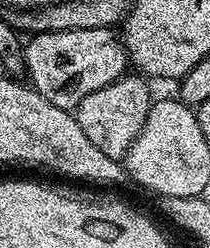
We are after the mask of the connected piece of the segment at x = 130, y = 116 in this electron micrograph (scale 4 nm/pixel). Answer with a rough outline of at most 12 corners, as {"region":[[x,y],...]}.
{"region":[[143,76],[90,91],[74,110],[105,155],[128,154],[154,94]]}

